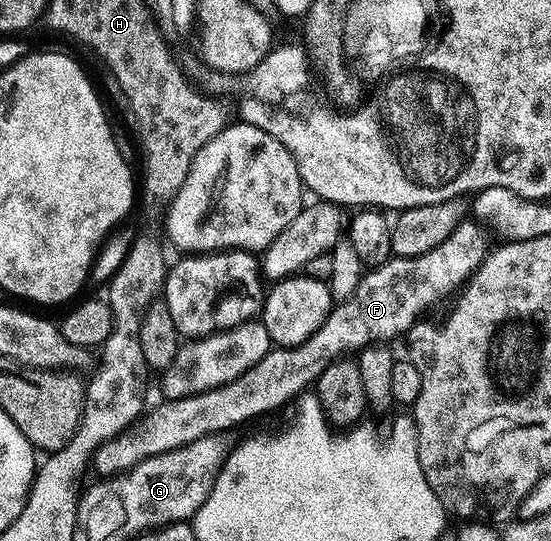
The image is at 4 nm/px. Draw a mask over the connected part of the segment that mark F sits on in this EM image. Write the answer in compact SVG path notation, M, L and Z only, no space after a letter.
M465 220L442 244L432 248L430 252L414 255L411 258L391 256L384 264L367 269L362 275L360 284L356 284L356 292L352 292L352 296L348 296L348 300L337 303L324 320L324 324L320 324L320 328L316 332L312 332L312 336L308 336L308 340L304 340L304 344L271 348L264 356L264 360L252 364L252 368L248 368L248 372L236 376L236 380L232 380L220 388L212 388L208 392L199 394L189 394L187 398L162 400L154 411L151 409L149 412L143 413L129 430L122 431L121 434L110 438L100 446L92 459L93 469L98 469L99 475L102 476L122 474L125 470L130 470L136 464L140 464L152 456L175 450L184 444L192 444L192 440L200 440L209 434L230 432L233 426L238 426L241 422L250 422L253 418L268 413L269 410L278 410L285 402L292 401L291 403L293 403L299 395L309 391L317 383L324 368L328 368L328 364L339 361L343 356L361 352L367 346L389 343L389 338L394 338L397 334L398 337L405 335L406 331L411 330L415 322L425 315L422 313L429 306L436 305L441 298L448 297L450 293L453 295L455 292L461 291L462 287L470 281L471 276L477 272L482 261L486 259L488 253L486 237L488 237L487 231L477 221Z

